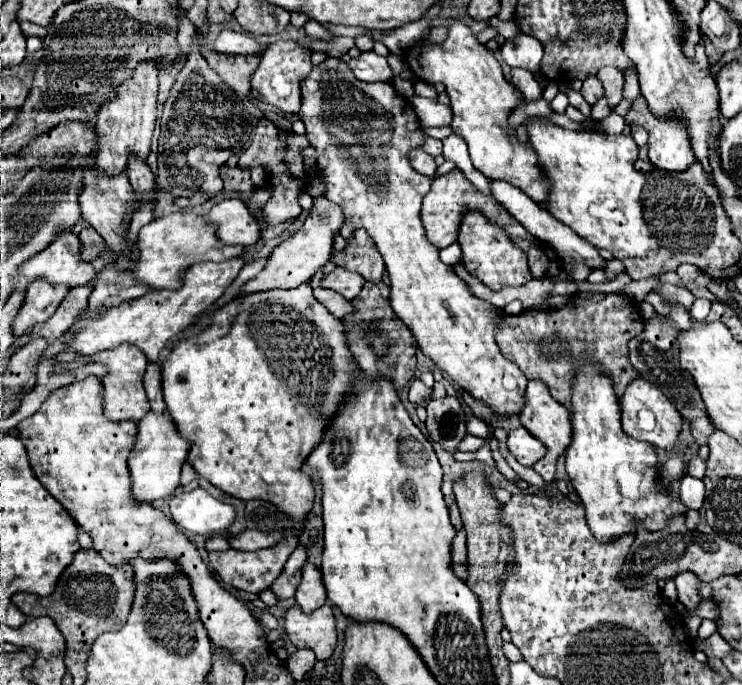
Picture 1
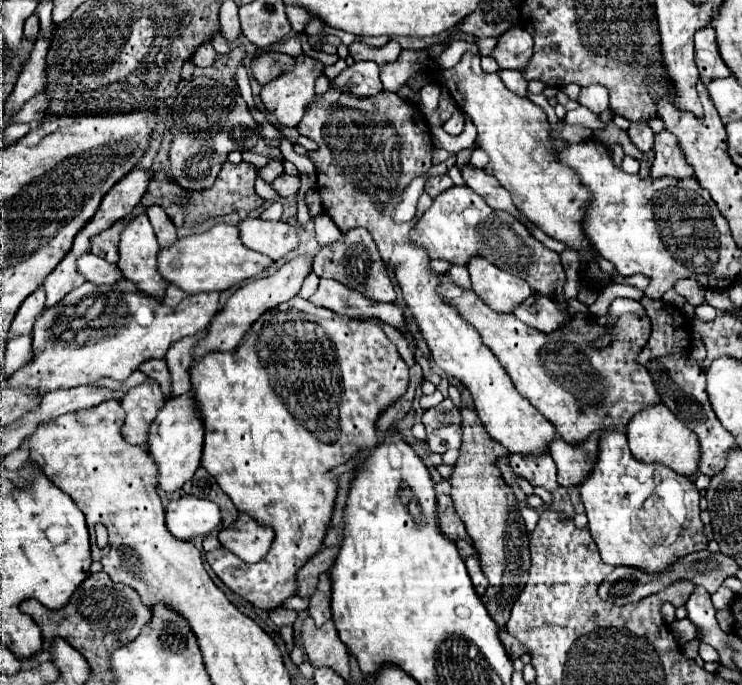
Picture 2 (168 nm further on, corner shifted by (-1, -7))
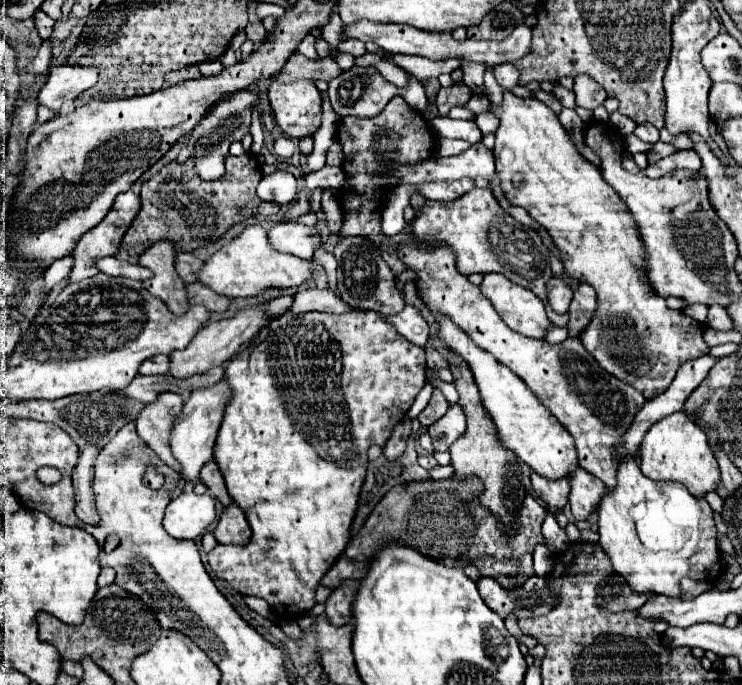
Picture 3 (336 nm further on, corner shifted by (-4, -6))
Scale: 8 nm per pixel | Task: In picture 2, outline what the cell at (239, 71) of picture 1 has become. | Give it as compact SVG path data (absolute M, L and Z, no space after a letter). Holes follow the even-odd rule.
M267 51L251 61L251 75L253 75L253 79L257 79L259 85L265 85L271 79L275 79L277 75L285 73L291 65L293 65L293 57L289 57L285 53Z

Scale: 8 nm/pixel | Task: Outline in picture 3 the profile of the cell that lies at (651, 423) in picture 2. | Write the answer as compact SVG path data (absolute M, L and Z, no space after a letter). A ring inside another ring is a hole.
M684 412L662 418L646 432L644 442L640 444L640 470L652 480L680 482L696 498L704 498L708 492L714 492L716 480L720 480L716 456L712 456L712 448L708 448L706 434L688 420Z

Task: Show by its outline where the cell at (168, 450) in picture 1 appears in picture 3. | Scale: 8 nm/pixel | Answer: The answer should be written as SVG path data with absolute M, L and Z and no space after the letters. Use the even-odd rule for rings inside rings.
M220 380L214 386L206 386L206 388L196 388L190 398L184 404L184 410L180 414L180 418L174 424L172 430L172 440L170 440L170 448L172 454L176 456L176 460L182 464L182 478L192 482L198 478L200 468L214 456L214 444L216 444L216 436L222 424L222 416L224 416L224 408L230 400L232 392L228 388L226 380Z

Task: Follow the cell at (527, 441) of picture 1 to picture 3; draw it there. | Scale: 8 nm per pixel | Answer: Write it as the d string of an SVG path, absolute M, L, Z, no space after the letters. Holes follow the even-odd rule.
M532 474L532 486L534 486L536 494L542 498L542 502L546 504L550 514L556 514L566 506L568 492L570 492L570 484L566 478L544 480L542 476Z

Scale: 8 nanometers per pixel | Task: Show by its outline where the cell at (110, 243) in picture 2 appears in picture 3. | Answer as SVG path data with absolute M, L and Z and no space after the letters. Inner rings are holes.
M248 152L242 156L228 154L224 158L224 166L226 172L222 178L206 182L196 176L192 158L188 158L182 164L170 162L148 182L144 182L140 194L142 208L128 228L116 258L136 264L140 252L144 252L144 248L148 248L148 244L154 244L156 240L168 240L184 252L194 252L210 242L220 240L234 224L258 214L258 208L262 204L262 200L256 196L256 186L262 178L260 164L256 164L254 156Z

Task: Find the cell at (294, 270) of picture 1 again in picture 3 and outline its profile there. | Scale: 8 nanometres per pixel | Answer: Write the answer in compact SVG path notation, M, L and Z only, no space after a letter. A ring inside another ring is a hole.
M258 302L258 304L248 306L246 310L238 312L238 314L232 316L232 318L224 318L224 320L210 322L210 324L202 326L184 350L174 350L174 352L170 354L170 368L168 368L166 374L184 380L184 378L188 378L188 376L192 376L192 374L208 372L212 366L218 366L218 364L224 364L226 360L230 360L230 358L238 352L238 348L240 348L244 342L248 342L248 340L260 330L260 326L266 324L268 316L264 316L262 304L264 304L264 302Z

